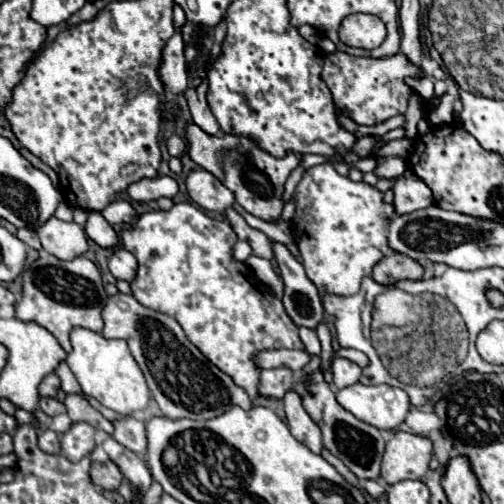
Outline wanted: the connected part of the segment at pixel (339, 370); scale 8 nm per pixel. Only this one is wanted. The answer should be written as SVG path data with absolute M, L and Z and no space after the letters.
M334 359L332 375L334 375L334 379L332 379L334 387L340 389L340 387L348 387L352 383L358 383L358 379L362 375L362 369L348 359Z

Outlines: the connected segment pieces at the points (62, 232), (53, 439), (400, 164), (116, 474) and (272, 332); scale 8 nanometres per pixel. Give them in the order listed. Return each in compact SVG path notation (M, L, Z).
M50 217L38 229L38 237L44 251L48 251L50 255L56 255L58 259L74 259L86 253L88 249L86 233L74 221L60 221L56 217Z
M42 431L38 433L38 447L46 453L60 453L60 445L58 445L58 435L54 431Z
M378 157L378 165L374 175L378 179L398 179L404 175L404 159L402 157Z
M112 461L92 463L90 479L92 479L94 485L98 485L104 491L116 491L120 487L120 483L122 483L122 473Z
M176 203L170 211L148 211L136 219L134 225L122 229L122 245L138 259L136 277L130 281L132 295L138 303L174 317L184 329L190 343L194 343L200 353L214 363L220 371L230 375L236 385L246 389L252 399L260 399L256 385L260 369L254 365L252 355L262 349L286 347L286 349L304 349L298 337L298 327L286 315L284 305L262 287L246 263L232 259L232 247L236 245L236 233L228 221L218 221L208 217L204 211L190 203Z

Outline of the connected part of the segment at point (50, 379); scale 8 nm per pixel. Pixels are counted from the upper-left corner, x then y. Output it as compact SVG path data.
M54 373L46 375L46 377L42 379L40 387L38 387L40 397L56 397L56 391L58 391L58 389L60 389L60 379L58 379Z

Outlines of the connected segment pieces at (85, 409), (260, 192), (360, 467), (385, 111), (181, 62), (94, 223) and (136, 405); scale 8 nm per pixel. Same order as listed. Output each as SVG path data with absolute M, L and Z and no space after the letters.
M76 393L76 395L66 395L64 405L66 405L68 415L70 415L72 421L76 421L76 423L78 423L78 421L86 421L86 423L90 423L90 425L96 427L96 429L102 429L102 431L106 431L106 433L112 433L112 423L110 423L100 411L96 411L96 409L88 403L88 399L86 399L84 395L80 395L80 393Z
M196 123L186 125L186 143L188 143L188 155L194 163L198 163L202 169L212 173L222 185L226 185L234 197L236 203L242 205L248 213L254 217L260 217L264 221L274 221L282 213L282 191L284 183L290 177L290 173L300 165L300 155L286 153L284 157L274 157L266 151L262 151L256 143L252 143L248 137L240 135L208 135L196 127Z
M322 367L308 373L306 377L298 377L294 391L300 395L306 413L322 429L324 447L334 457L338 457L358 479L378 479L380 461L382 461L382 453L384 453L384 439L376 427L356 419L350 411L340 407L340 403L336 401L336 393L330 389L330 383L324 379Z
M334 51L324 57L322 79L328 85L336 113L348 115L354 123L360 125L378 125L394 115L404 115L408 109L408 99L412 97L412 87L406 85L406 77L424 77L420 67L408 63L402 53L396 53L388 59L372 59L372 57L352 57L342 51Z
M174 7L174 29L176 31L162 51L160 79L164 81L164 87L170 93L184 93L190 85L188 67L186 67L186 59L184 59L184 39L182 39L184 19L186 19L184 9Z
M92 211L92 213L90 213L90 217L88 217L84 229L86 229L88 237L90 237L94 243L98 243L100 247L104 247L104 249L112 249L112 247L118 245L118 235L116 235L116 231L112 229L112 225L110 225L98 211Z
M74 327L70 331L70 341L72 341L72 351L66 357L66 363L74 373L74 377L78 379L84 395L94 397L104 407L120 415L130 415L134 411L146 409L150 401L150 389L126 341L120 341L120 339L110 341L110 339L104 339L100 333L84 327Z

